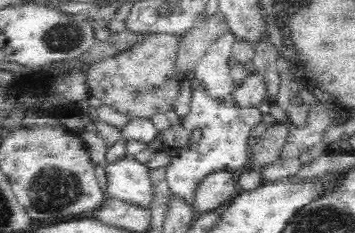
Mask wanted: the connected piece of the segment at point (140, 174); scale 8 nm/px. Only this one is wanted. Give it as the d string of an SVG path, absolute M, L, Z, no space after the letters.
M124 155L103 164L103 167L107 178L107 197L149 209L152 185L149 168L145 164Z

